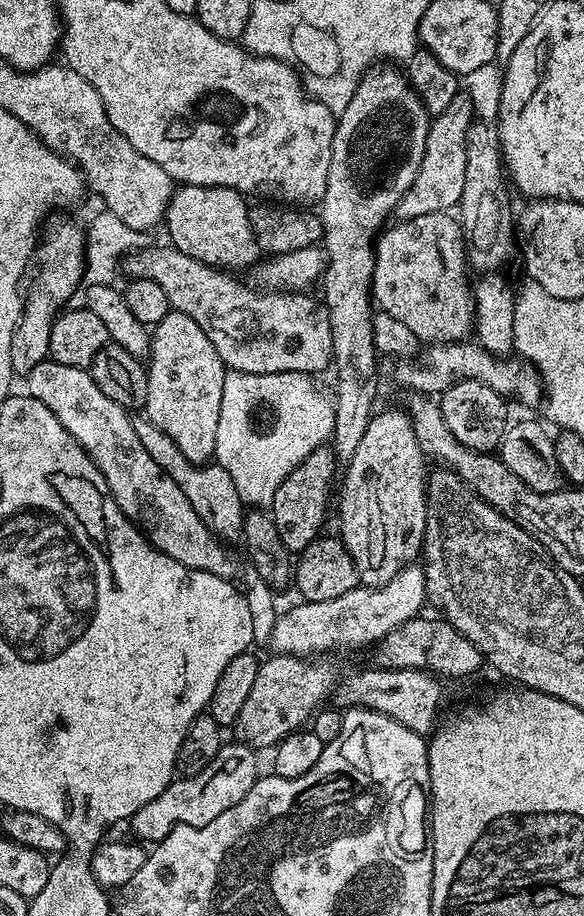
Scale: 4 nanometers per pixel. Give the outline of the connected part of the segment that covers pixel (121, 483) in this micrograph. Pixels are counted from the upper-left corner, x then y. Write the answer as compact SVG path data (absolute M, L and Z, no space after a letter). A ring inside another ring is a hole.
M49 358L30 370L26 383L27 395L34 397L45 412L49 412L53 420L57 420L60 427L80 443L94 466L98 466L102 478L106 478L108 492L124 517L132 521L158 551L174 558L174 562L182 562L182 566L191 572L202 570L206 574L221 576L223 580L235 577L236 564L224 549L227 547L220 537L211 532L202 518L198 518L186 494L178 490L178 482L174 482L174 478L170 478L170 474L146 454L146 446L142 446L138 434L134 434L132 416L118 406L118 402L106 398L106 394L98 390L98 382L94 382L89 369L62 366L62 362Z

